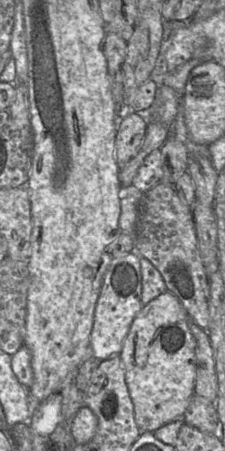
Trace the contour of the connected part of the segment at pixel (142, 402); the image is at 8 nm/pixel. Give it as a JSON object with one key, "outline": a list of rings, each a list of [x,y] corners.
{"outline":[[[165,292],[144,305],[134,318],[123,342],[119,357],[125,369],[125,380],[133,402],[134,418],[140,432],[152,432],[179,418],[194,394],[196,380],[195,341],[190,331],[191,318],[171,292]]]}

